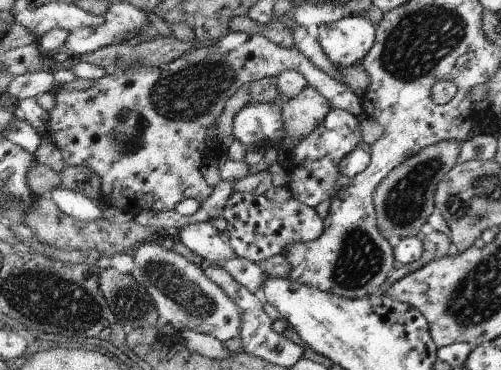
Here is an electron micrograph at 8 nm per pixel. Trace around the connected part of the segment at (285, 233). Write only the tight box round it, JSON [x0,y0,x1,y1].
[222,192,323,263]

